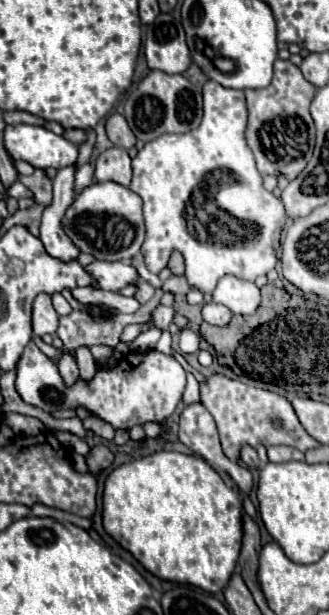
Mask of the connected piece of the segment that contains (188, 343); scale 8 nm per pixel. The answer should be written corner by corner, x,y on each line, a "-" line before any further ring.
190,327
180,329
180,341
178,341
178,345
180,345
180,353
182,355
198,353
198,349
200,349
200,337

